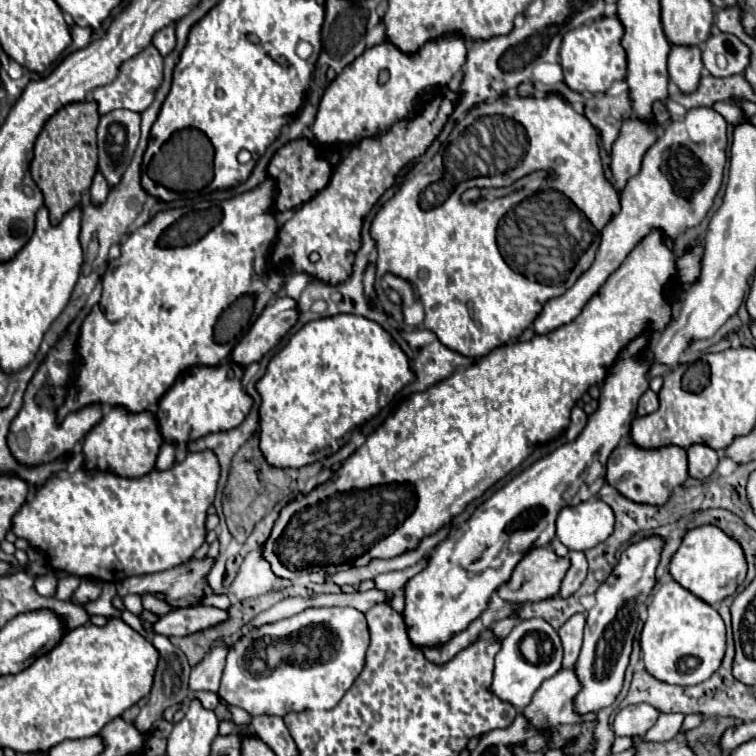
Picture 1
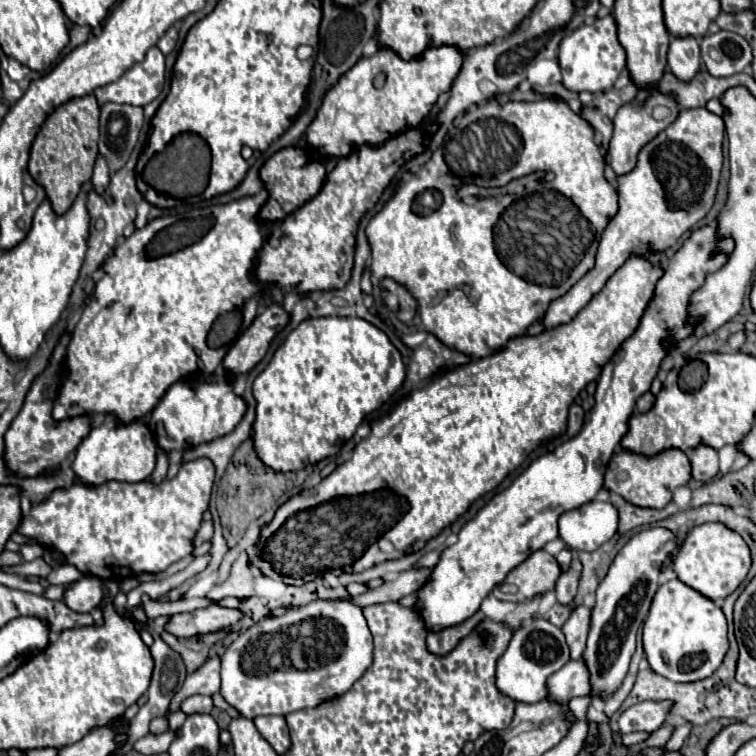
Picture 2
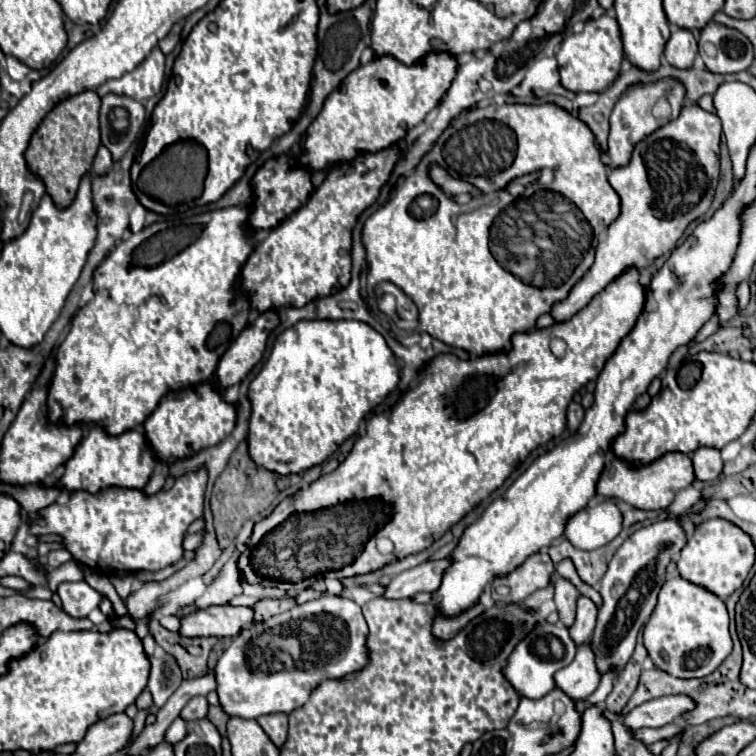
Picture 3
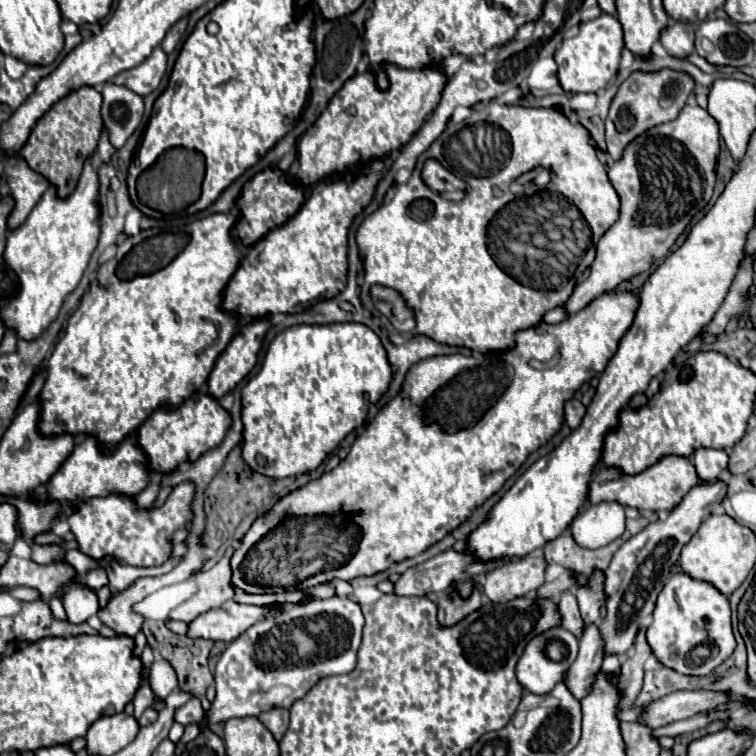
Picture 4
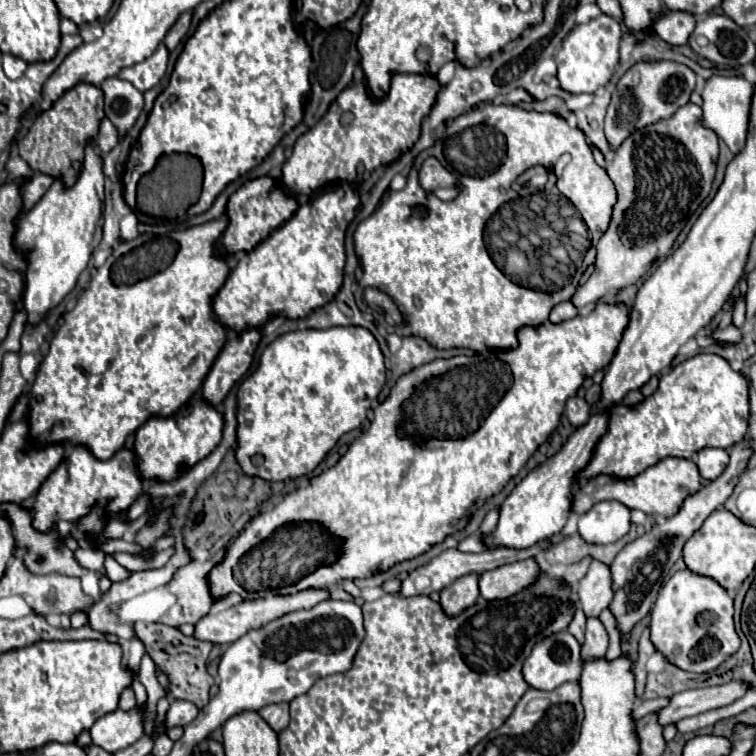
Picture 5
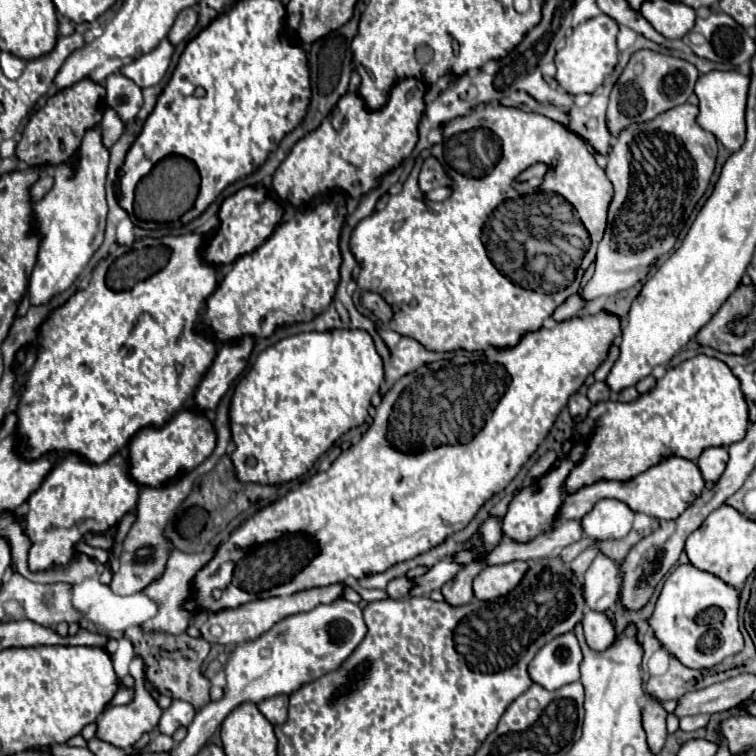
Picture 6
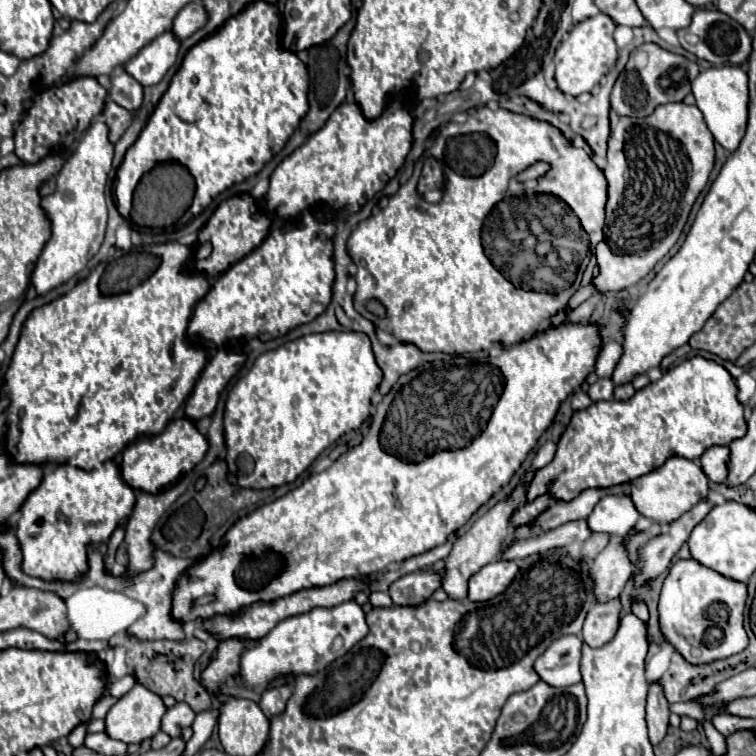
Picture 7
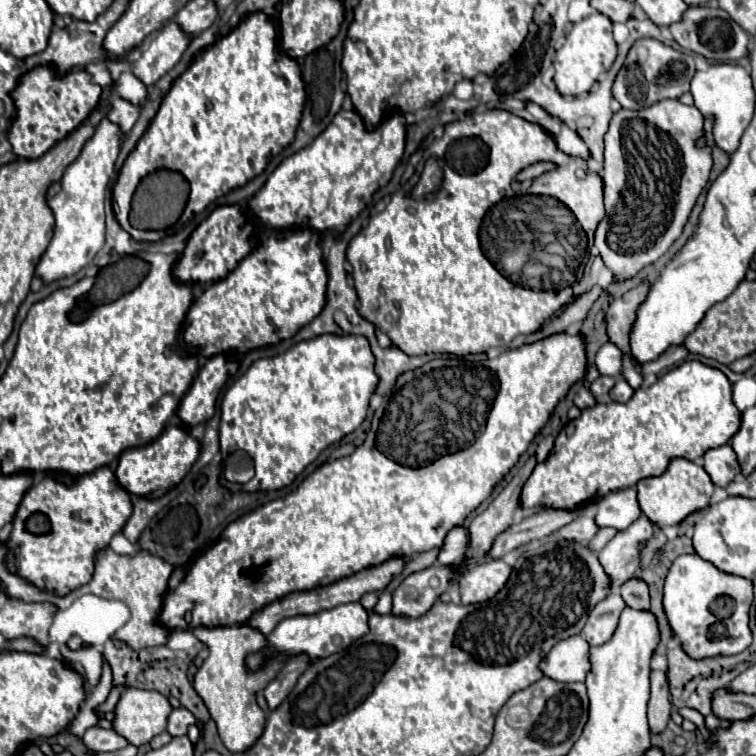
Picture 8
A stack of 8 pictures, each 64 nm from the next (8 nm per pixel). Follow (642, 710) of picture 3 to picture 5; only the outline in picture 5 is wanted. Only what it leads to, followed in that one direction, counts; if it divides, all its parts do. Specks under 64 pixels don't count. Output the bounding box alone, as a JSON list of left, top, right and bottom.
[658,682,748,726]

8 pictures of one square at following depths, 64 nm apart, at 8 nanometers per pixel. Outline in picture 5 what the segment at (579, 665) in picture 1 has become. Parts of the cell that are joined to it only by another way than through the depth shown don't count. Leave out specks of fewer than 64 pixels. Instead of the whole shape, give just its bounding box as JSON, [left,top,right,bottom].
[610,438,754,636]

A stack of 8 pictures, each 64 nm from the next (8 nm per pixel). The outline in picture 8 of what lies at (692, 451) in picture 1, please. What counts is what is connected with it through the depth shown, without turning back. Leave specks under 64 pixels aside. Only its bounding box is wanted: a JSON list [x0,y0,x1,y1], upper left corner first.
[704,444,740,488]

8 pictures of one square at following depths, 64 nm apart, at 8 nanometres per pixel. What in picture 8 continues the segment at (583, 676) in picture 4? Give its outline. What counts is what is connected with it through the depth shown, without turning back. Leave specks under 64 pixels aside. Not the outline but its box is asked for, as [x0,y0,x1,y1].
[582,590,624,646]

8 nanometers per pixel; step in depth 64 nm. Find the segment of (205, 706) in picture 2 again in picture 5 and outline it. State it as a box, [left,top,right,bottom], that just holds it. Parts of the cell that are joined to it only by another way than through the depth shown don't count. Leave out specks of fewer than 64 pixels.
[164,700,198,730]

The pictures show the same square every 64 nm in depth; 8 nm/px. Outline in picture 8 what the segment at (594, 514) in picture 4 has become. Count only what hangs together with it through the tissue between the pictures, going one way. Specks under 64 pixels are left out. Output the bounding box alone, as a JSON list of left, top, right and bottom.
[596,488,642,530]

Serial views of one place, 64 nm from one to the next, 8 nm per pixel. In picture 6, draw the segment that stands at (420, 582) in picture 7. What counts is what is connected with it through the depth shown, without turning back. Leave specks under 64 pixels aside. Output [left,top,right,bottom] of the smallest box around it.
[386,576,412,600]

